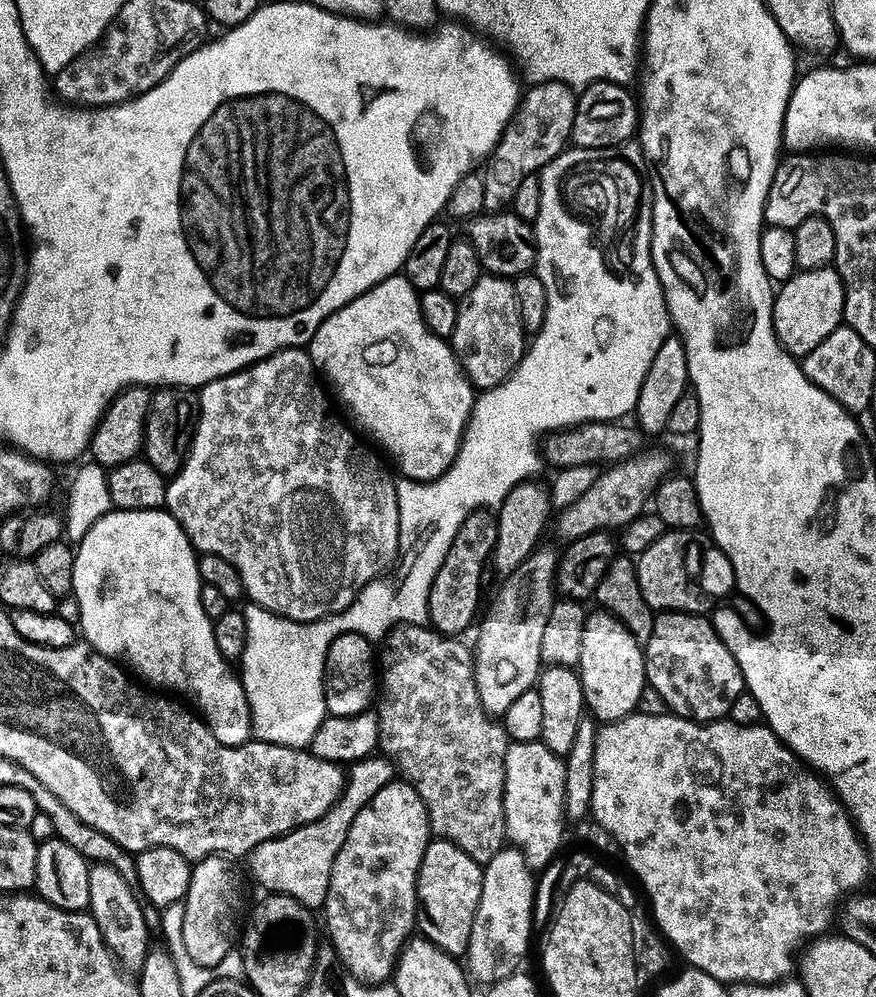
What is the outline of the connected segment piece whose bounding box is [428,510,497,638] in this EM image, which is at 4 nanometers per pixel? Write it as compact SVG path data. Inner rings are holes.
M477 510L468 516L466 522L458 532L458 538L442 562L442 570L438 570L438 578L434 578L434 586L430 590L430 624L441 636L458 638L462 636L476 618L482 594L482 574L484 566L493 557L497 544L497 521L495 517L484 510Z

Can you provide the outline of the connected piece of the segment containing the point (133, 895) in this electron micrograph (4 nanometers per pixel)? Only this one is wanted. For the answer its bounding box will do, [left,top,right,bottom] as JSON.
[90,862,152,974]

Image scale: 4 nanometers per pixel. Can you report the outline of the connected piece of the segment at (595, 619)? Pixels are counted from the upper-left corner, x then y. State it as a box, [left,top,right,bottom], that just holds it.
[578,610,649,725]

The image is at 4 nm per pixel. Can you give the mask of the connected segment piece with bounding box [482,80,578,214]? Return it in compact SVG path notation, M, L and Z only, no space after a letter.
M557 80L529 87L523 93L519 112L504 131L499 146L482 172L486 182L486 209L489 213L503 213L528 176L536 176L547 164L568 151L574 130L577 99L574 89Z

